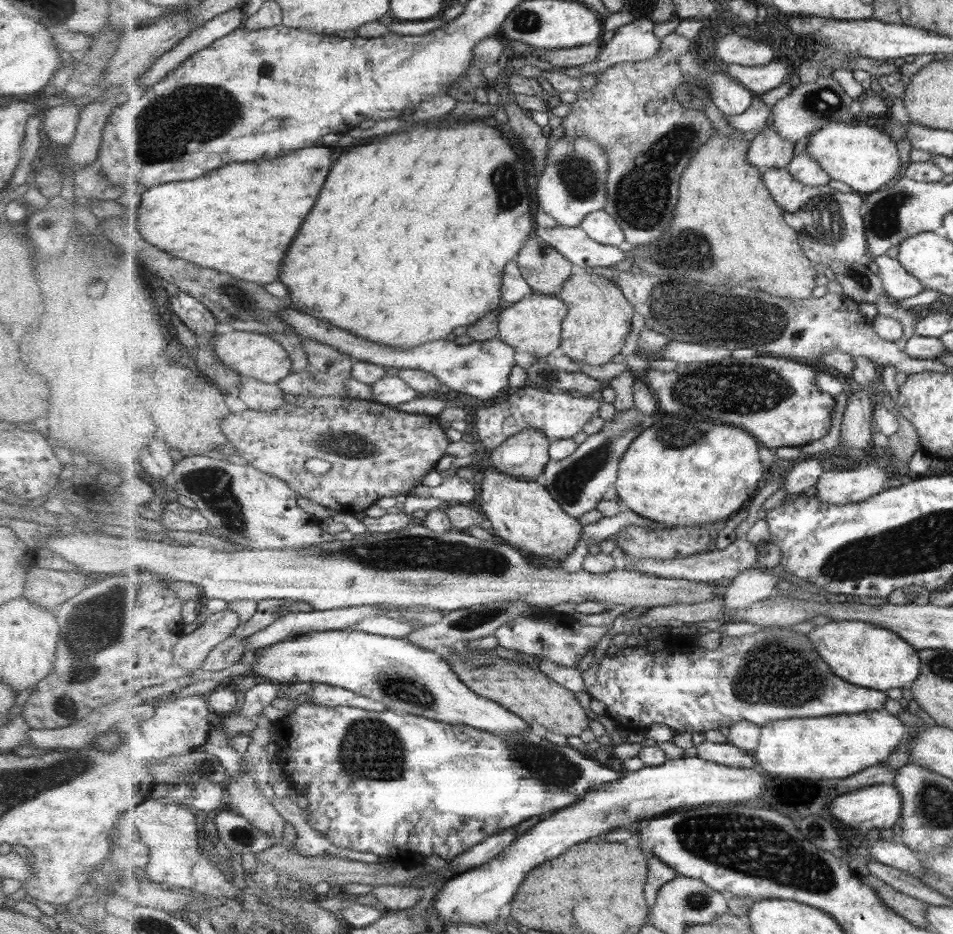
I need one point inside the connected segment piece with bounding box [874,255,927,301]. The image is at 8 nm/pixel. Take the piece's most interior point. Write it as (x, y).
(899, 283)

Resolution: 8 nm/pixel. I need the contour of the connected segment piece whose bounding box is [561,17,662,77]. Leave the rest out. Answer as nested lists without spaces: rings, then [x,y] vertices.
[[[640,17],[632,23],[625,24],[614,30],[613,38],[605,44],[599,58],[588,65],[564,68],[566,76],[582,77],[595,75],[607,70],[608,67],[621,62],[639,62],[652,60],[661,55],[662,40],[653,32],[655,21]]]

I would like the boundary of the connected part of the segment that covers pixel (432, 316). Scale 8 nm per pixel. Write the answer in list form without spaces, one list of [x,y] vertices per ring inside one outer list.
[[[476,118],[469,123],[455,124],[451,128],[429,128],[425,124],[417,124],[411,132],[392,132],[390,135],[379,136],[379,142],[353,148],[335,162],[335,168],[331,168],[331,176],[323,186],[323,192],[319,194],[315,210],[311,210],[311,216],[307,216],[299,236],[295,236],[291,252],[287,252],[279,281],[287,288],[291,308],[329,321],[364,339],[400,349],[411,349],[441,340],[457,326],[468,327],[483,317],[494,314],[502,303],[502,278],[506,266],[517,258],[536,230],[535,194],[531,192],[527,173],[527,162],[515,148],[513,140],[507,138],[505,129],[489,126]]]

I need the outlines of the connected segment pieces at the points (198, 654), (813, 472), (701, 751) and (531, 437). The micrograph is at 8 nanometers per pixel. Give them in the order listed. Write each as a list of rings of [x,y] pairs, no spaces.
[[[227,606],[204,619],[199,628],[184,634],[175,645],[175,660],[181,669],[202,669],[205,659],[218,644],[225,642],[241,624],[241,618]]]
[[[822,455],[813,456],[809,460],[794,465],[792,470],[785,474],[783,489],[785,489],[787,497],[801,495],[807,488],[816,486],[820,476],[825,472],[824,466]]]
[[[705,740],[696,747],[696,750],[697,757],[702,757],[703,760],[714,761],[717,764],[727,765],[731,768],[754,769],[758,763],[754,751],[743,750],[729,744],[727,741],[715,743]]]
[[[527,428],[517,436],[511,436],[502,444],[502,447],[495,448],[493,452],[486,454],[489,466],[495,468],[517,479],[528,481],[539,480],[539,475],[543,474],[547,464],[550,462],[550,444],[551,439],[545,435],[545,432],[537,428]]]

